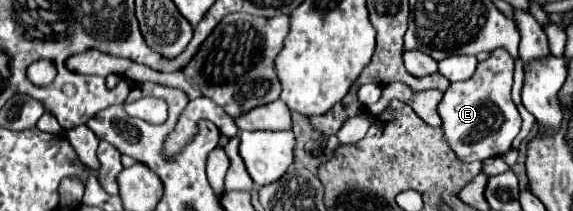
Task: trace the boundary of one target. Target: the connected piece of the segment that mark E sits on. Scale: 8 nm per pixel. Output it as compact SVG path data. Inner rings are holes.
M496 48L488 60L480 62L474 76L464 82L454 82L444 92L444 98L438 106L444 136L450 148L464 162L486 160L500 156L512 148L512 140L520 132L520 114L512 102L512 74L514 60L504 48Z

